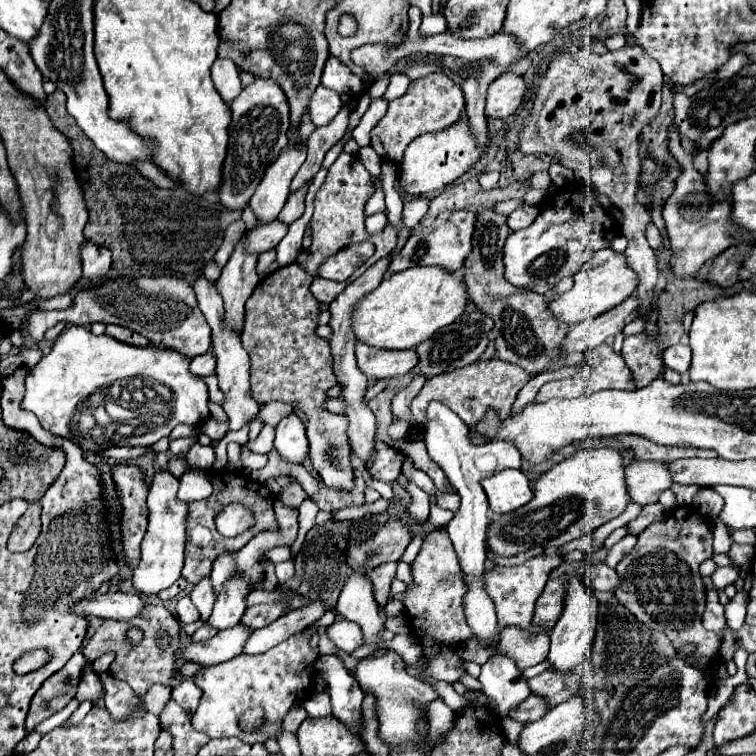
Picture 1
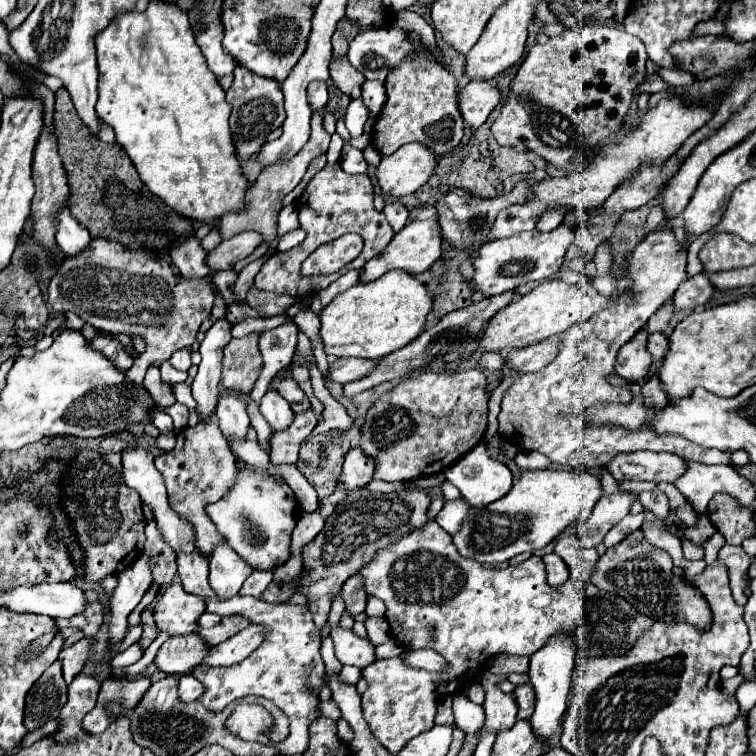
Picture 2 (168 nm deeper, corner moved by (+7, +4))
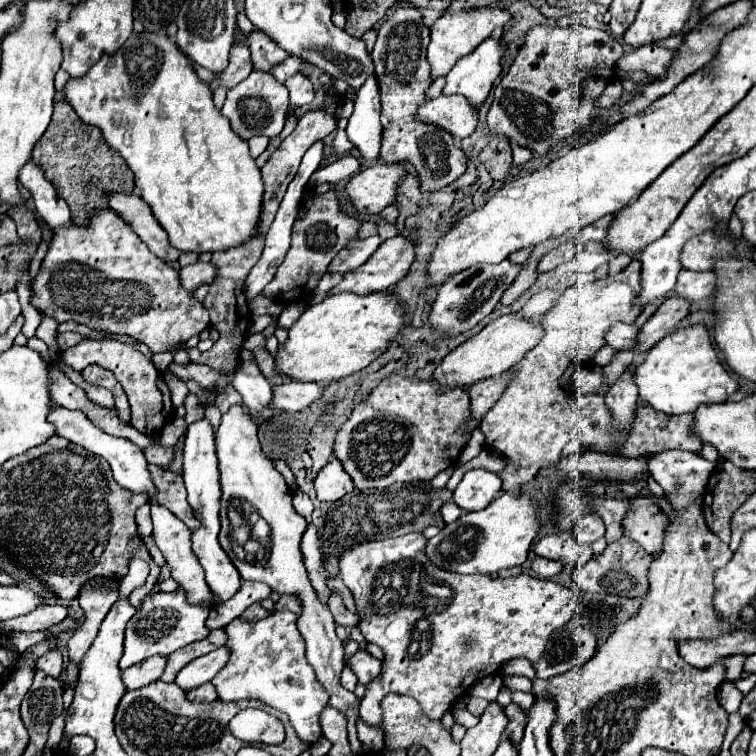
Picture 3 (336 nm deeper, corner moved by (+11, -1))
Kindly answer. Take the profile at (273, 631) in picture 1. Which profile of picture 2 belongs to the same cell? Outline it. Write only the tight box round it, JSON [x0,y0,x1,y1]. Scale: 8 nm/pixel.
[203,625,265,667]

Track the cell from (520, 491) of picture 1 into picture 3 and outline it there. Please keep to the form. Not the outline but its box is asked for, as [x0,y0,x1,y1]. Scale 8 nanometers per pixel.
[453,468,501,512]

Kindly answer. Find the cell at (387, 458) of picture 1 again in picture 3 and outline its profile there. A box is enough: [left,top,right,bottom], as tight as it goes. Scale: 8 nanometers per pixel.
[313,460,355,502]

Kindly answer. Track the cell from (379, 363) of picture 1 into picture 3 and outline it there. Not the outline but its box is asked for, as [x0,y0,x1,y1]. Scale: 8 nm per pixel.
[271,382,325,412]

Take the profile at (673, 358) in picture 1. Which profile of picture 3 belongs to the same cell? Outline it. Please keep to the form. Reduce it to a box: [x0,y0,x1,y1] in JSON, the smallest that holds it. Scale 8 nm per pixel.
[605,324,639,350]

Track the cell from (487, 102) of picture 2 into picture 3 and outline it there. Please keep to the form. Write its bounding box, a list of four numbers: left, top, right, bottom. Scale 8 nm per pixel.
[415,96,477,140]

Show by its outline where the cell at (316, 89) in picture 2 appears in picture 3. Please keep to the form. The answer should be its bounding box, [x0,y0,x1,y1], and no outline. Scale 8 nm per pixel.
[285,74,313,106]

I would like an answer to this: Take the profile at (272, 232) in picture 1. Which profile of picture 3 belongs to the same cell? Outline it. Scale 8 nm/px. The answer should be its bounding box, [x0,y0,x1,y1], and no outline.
[179,262,217,292]

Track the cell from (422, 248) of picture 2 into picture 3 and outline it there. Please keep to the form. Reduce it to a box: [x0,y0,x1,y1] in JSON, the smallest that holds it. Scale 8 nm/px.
[329,236,415,294]

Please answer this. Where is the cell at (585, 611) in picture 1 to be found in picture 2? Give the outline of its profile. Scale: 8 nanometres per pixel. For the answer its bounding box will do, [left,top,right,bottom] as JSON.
[529,633,577,741]

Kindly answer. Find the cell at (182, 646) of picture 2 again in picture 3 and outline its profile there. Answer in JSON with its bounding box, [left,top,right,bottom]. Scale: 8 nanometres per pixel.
[121,658,165,690]

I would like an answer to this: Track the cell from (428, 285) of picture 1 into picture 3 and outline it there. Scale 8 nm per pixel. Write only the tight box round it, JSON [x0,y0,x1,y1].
[275,292,403,384]

